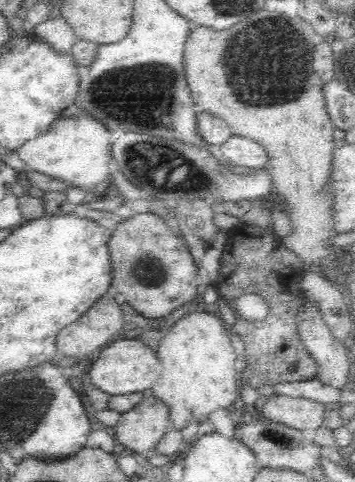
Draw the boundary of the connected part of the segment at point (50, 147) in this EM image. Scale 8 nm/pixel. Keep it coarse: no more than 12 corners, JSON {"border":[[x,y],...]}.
{"border":[[92,112],[57,118],[17,150],[30,170],[92,189],[112,173]]}

